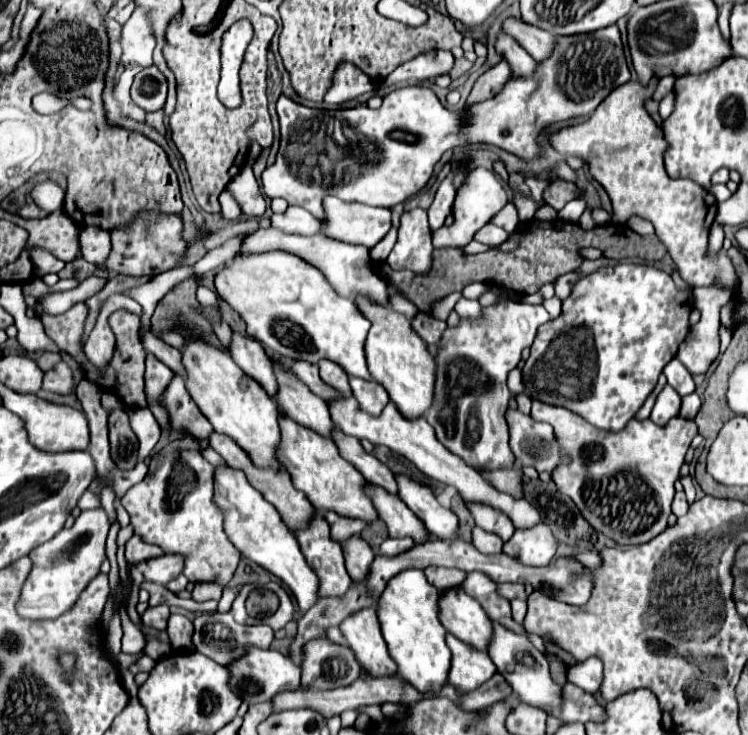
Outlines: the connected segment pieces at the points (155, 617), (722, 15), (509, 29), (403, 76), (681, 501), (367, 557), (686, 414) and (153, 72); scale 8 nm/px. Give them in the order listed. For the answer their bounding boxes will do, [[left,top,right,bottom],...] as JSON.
[[143,605,169,631],[718,5,732,39],[501,17,555,61],[385,49,453,87],[673,491,689,517],[341,535,375,581],[679,393,699,419],[131,65,167,111]]

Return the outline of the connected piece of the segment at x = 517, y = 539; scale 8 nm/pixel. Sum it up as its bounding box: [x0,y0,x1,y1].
[503,523,557,567]

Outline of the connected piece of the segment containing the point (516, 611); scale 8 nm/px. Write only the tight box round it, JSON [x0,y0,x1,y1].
[511,599,527,623]

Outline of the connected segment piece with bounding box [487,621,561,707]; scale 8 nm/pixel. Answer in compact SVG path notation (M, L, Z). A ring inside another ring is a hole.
M495 623L495 637L491 637L491 645L487 647L487 653L491 657L491 661L495 663L497 671L507 679L507 683L511 685L511 689L521 697L523 703L533 705L533 707L545 707L545 705L559 705L561 703L561 687L551 679L549 673L549 661L545 659L545 655L541 651L537 651L525 635L517 635L511 633L511 629ZM529 653L535 659L535 665L529 667L525 665L521 659L523 655Z

